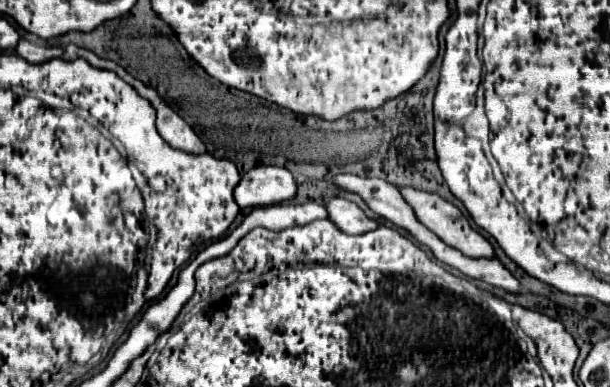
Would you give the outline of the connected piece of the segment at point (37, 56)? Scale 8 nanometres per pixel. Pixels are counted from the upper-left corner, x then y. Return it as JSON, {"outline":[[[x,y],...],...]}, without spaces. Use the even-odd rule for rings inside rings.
{"outline":[[[20,39],[16,51],[28,63],[44,63],[48,59],[62,57],[62,47],[42,47],[42,45],[34,45],[34,43],[26,41],[26,39]]]}

